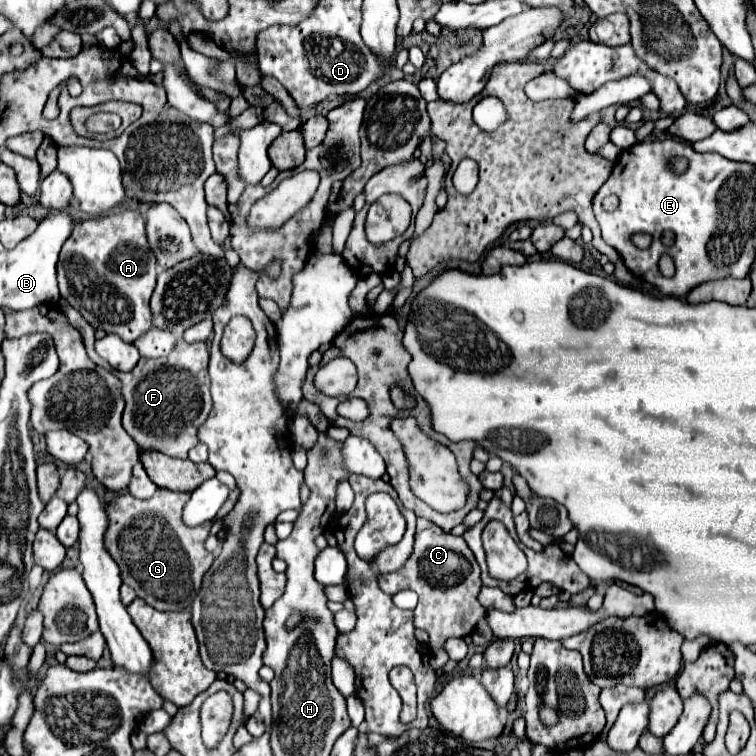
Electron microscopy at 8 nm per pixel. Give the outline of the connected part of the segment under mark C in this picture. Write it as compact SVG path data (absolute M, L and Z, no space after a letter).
M418 519L414 551L402 569L380 575L380 589L384 593L398 593L402 589L412 589L418 593L418 607L414 609L414 625L428 631L428 647L438 651L450 637L466 637L472 633L478 619L486 615L486 609L478 603L478 593L482 587L480 567L474 553L462 537L444 533L438 525Z

